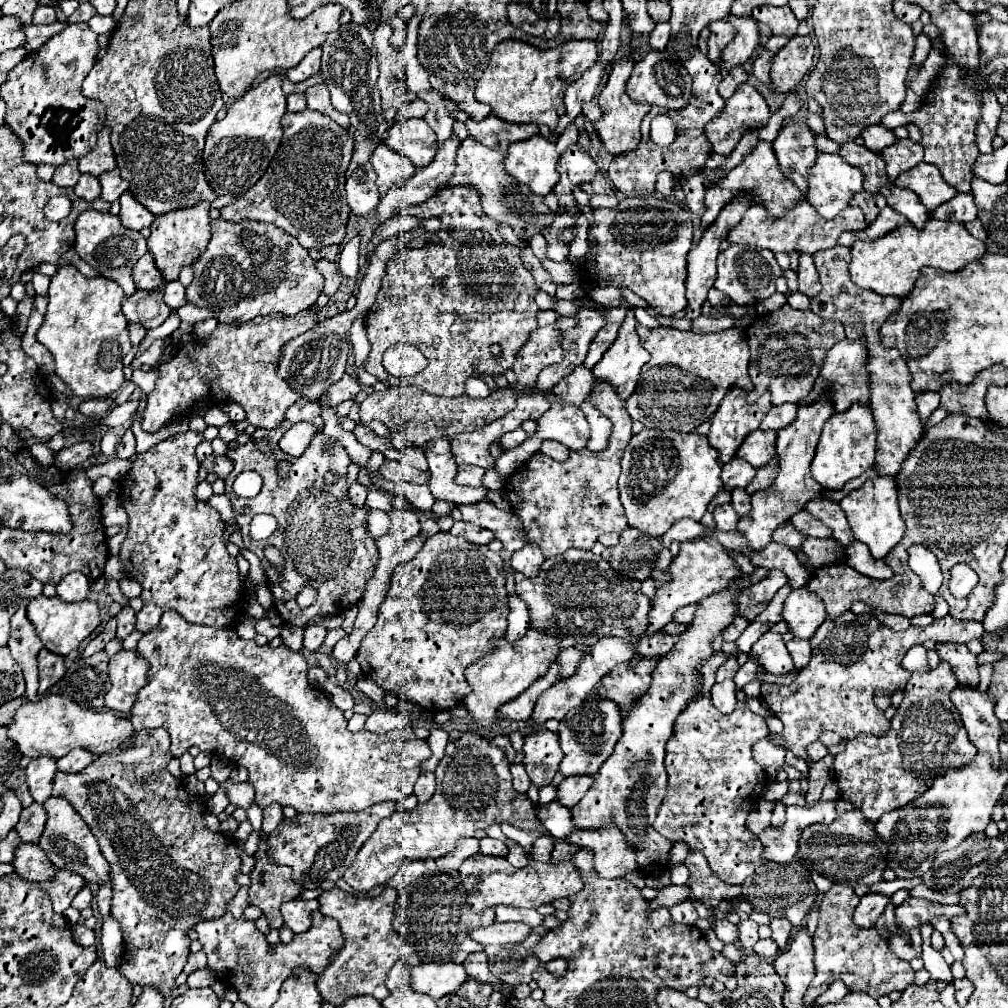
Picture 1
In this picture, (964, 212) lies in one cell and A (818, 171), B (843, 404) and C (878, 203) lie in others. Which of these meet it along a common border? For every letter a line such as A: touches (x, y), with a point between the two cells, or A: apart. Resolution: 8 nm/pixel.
A: apart
B: apart
C: apart

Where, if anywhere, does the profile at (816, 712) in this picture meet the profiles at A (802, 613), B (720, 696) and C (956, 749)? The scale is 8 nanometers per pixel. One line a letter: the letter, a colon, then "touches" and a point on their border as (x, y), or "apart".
A: touches (818, 627)
B: apart
C: touches (871, 734)

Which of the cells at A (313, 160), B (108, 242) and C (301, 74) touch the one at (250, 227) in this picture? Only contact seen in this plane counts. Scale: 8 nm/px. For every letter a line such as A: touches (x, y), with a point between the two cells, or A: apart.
A: touches (269, 223)
B: apart
C: apart

